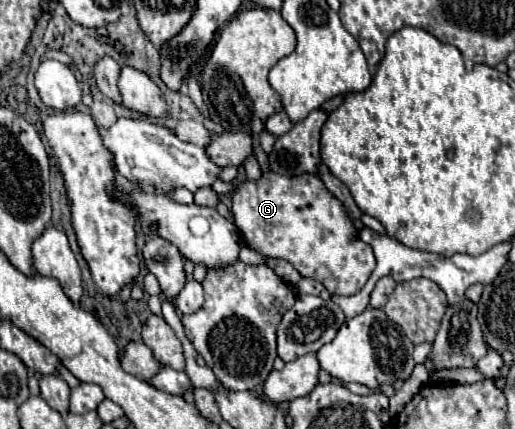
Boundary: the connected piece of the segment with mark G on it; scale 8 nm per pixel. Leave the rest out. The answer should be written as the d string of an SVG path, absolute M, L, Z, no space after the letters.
M266 172L256 182L240 184L232 194L234 224L242 232L246 244L262 256L284 258L308 278L316 278L330 294L352 296L376 268L372 248L356 238L344 206L336 200L322 180L312 174L294 178Z

